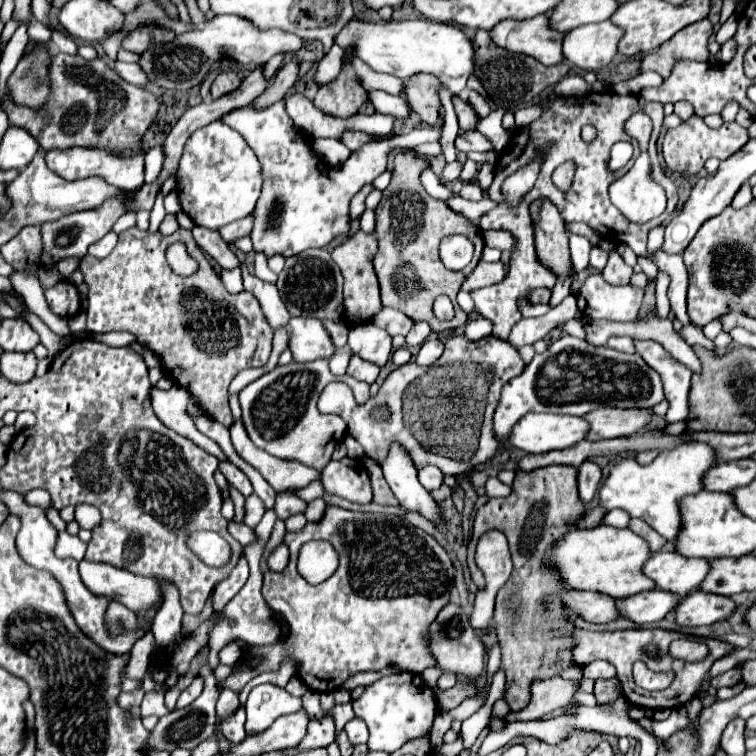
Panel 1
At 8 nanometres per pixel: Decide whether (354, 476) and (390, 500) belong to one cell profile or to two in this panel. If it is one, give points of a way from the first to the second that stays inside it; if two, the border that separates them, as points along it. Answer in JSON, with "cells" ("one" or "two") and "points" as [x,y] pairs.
{"cells":"two","points":[[362,460],[365,466],[365,471],[367,471],[369,476],[369,483],[371,483],[372,487],[372,503]]}

